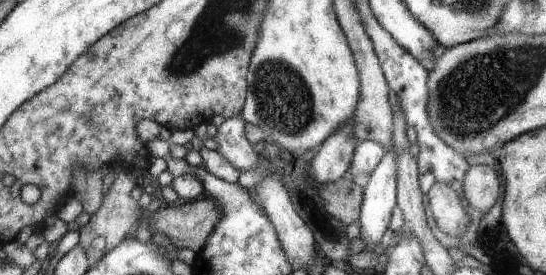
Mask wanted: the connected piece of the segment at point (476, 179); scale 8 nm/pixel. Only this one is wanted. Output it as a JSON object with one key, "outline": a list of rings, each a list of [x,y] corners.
{"outline":[[[470,166],[464,180],[465,194],[463,197],[467,198],[467,203],[483,214],[489,213],[501,194],[499,177],[496,170],[490,166]]]}

